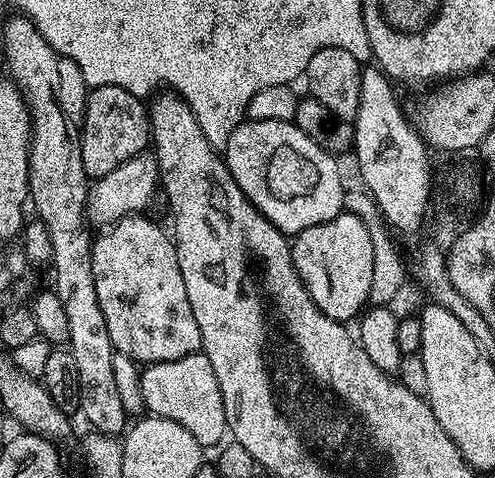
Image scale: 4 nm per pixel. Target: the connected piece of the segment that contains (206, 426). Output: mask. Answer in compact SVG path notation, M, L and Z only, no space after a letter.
M201 351L165 363L143 365L139 378L143 407L150 416L181 423L181 427L185 427L185 431L189 431L189 435L193 435L193 439L197 439L197 443L204 447L218 446L228 436L221 383L217 383L213 363L209 363Z

